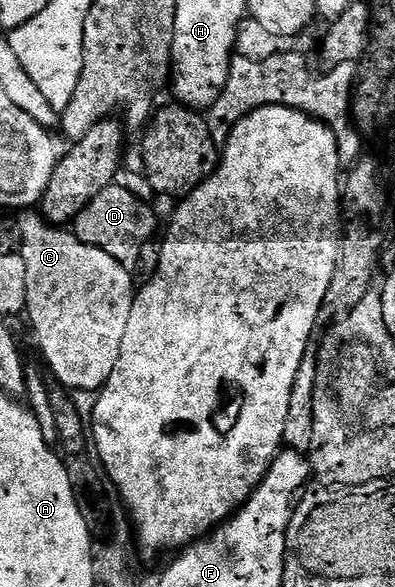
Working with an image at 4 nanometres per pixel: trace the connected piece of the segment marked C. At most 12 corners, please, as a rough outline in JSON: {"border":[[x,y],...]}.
{"border":[[42,214],[18,220],[25,315],[56,384],[109,381],[132,272]]}

